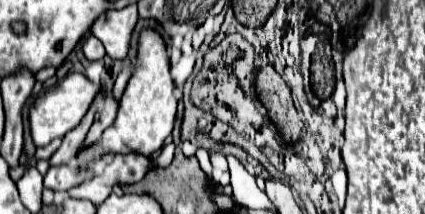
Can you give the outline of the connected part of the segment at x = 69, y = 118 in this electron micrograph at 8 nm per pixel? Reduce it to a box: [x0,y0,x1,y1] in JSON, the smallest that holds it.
[29,73,101,147]

